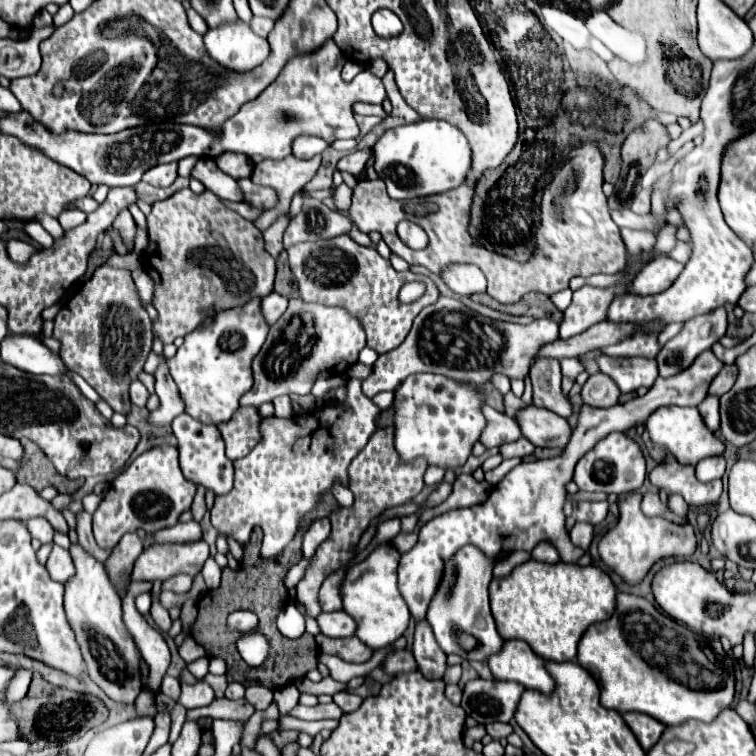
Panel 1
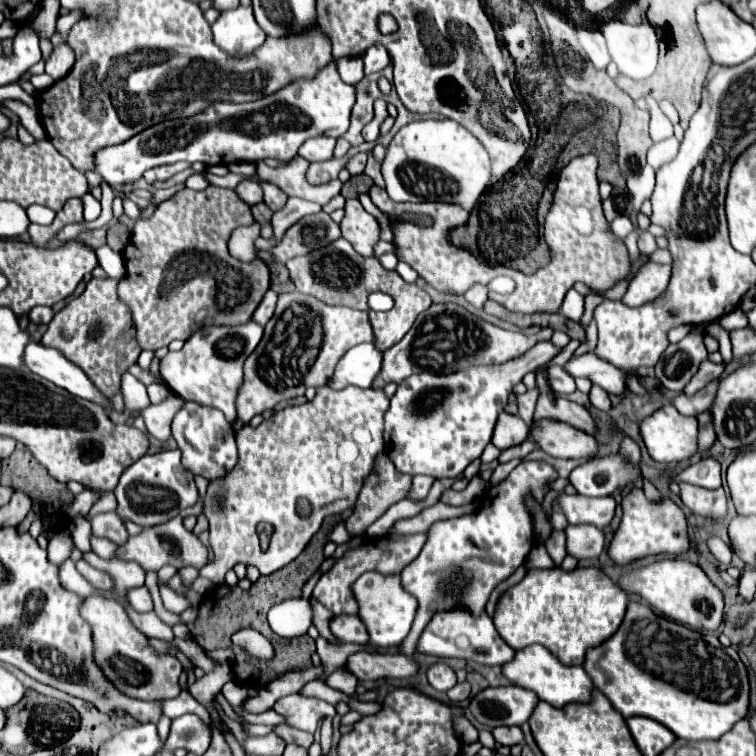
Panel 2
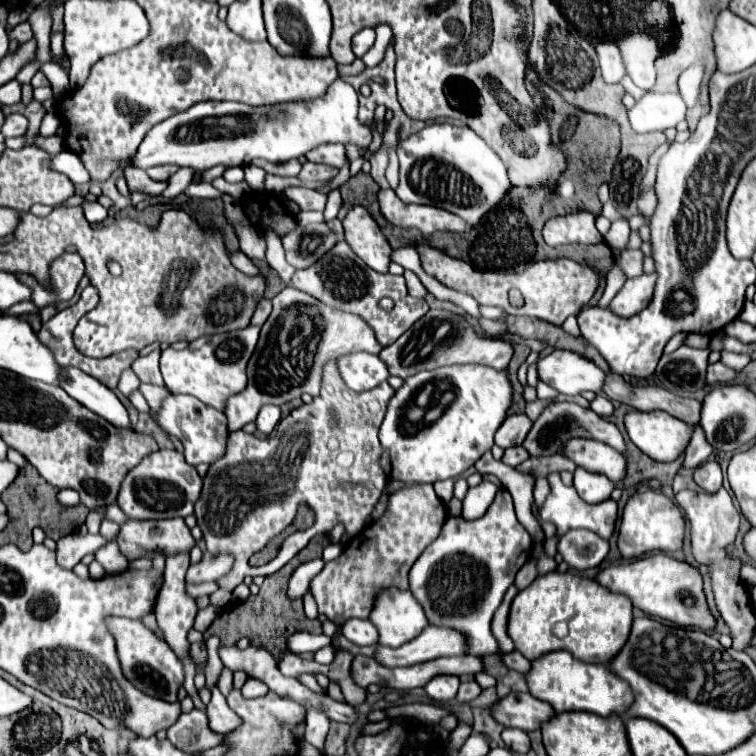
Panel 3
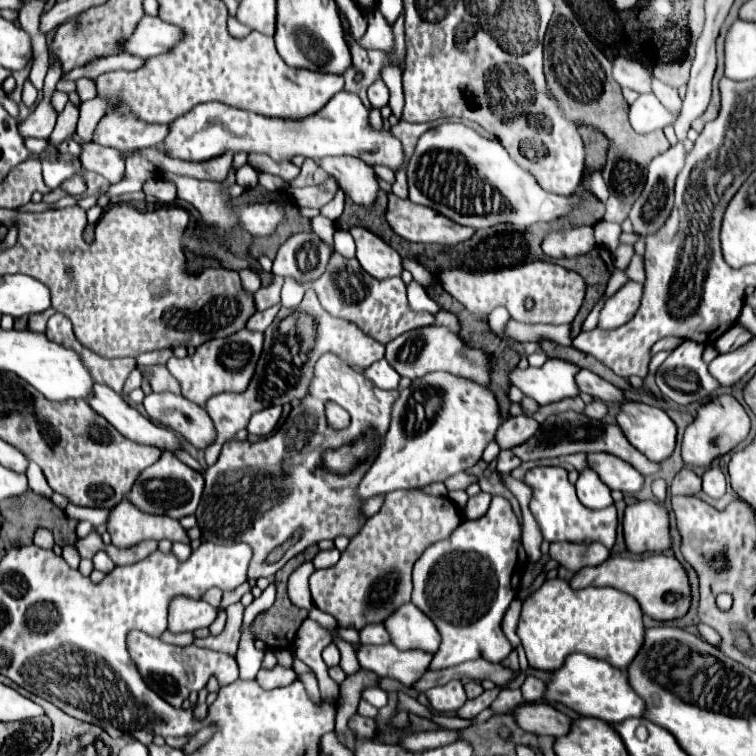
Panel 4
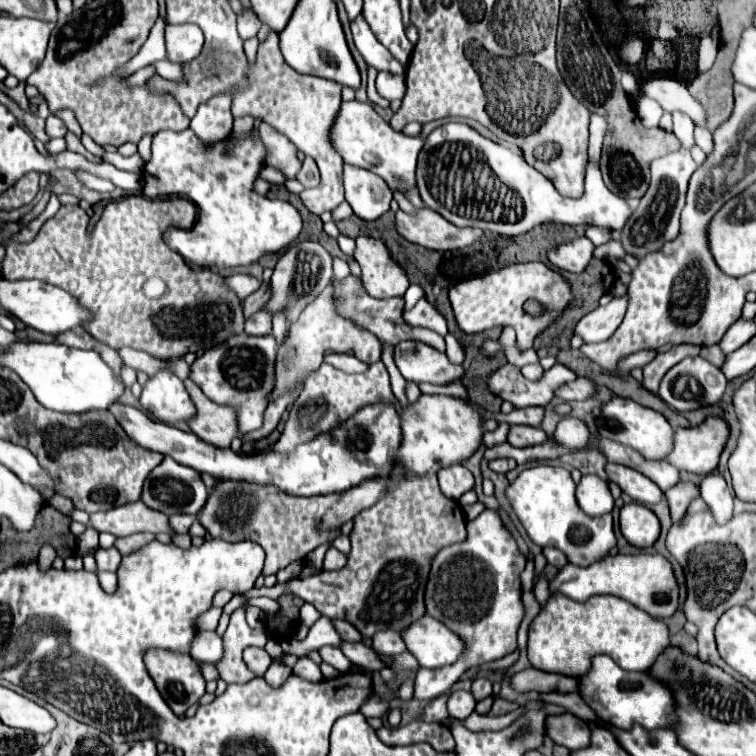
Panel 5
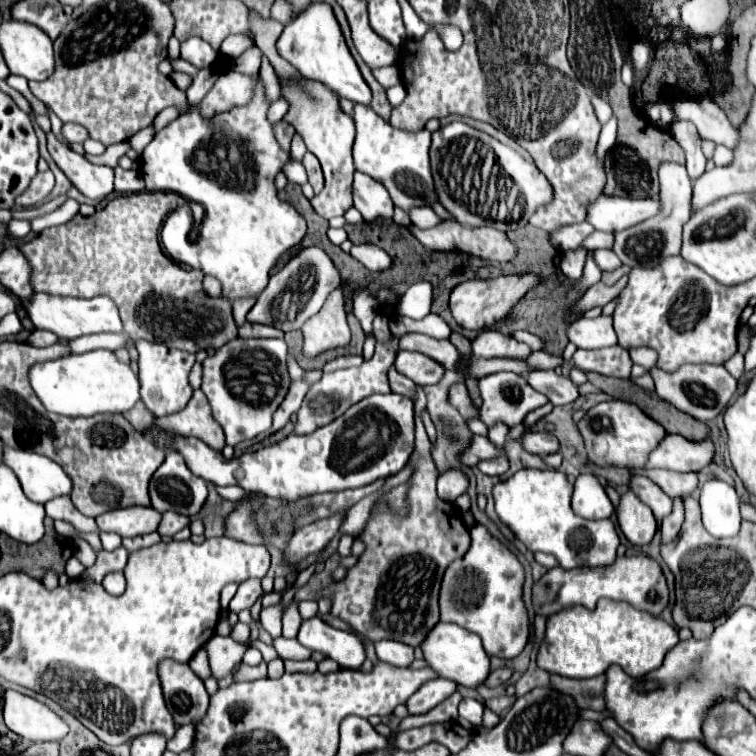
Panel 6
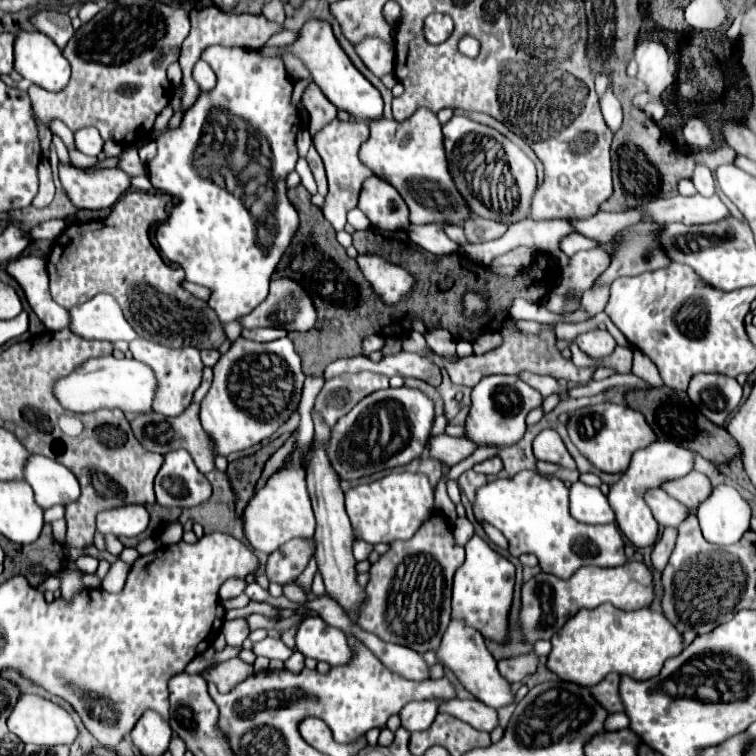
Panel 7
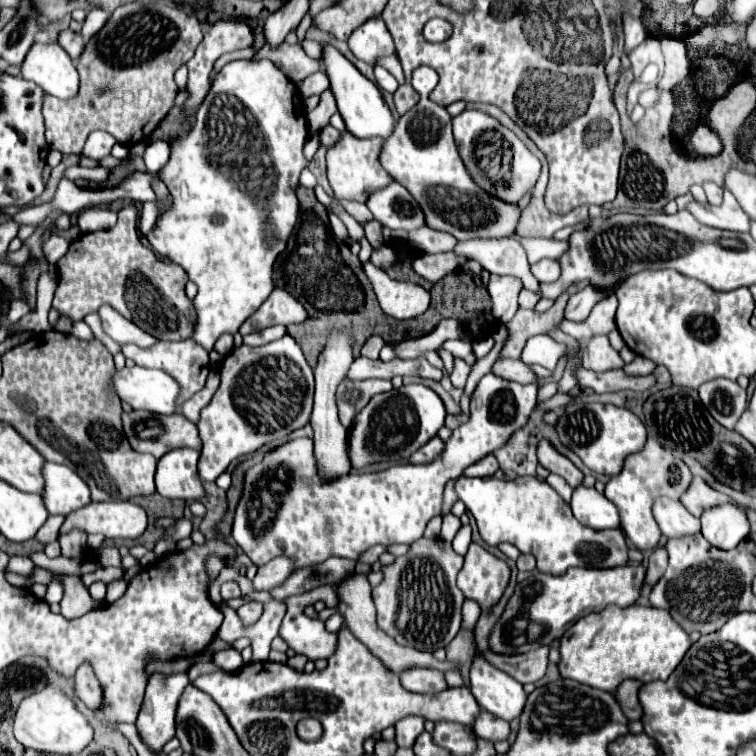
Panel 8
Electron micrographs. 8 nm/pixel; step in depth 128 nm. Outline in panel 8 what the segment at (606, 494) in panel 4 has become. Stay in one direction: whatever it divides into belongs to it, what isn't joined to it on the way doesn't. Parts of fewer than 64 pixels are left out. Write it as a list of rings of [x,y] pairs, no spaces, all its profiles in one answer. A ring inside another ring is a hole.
[[[582,484],[576,486],[570,506],[576,520],[588,528],[604,530],[620,526],[620,516],[616,506],[604,494],[596,492],[596,488],[586,488]]]

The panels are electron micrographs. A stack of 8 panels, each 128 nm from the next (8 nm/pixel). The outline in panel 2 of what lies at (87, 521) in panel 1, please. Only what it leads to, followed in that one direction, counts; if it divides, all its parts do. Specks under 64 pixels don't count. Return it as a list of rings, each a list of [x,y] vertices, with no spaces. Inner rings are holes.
[[[199,500],[196,505],[189,507],[182,512],[174,520],[166,522],[166,524],[158,524],[158,526],[150,526],[144,528],[142,534],[138,536],[130,536],[128,542],[116,551],[116,558],[120,560],[134,560],[138,562],[146,572],[154,570],[158,572],[162,566],[170,564],[174,568],[184,568],[184,566],[194,566],[194,568],[202,568],[208,562],[208,548],[198,540],[196,534],[188,532],[184,528],[183,520],[190,515],[200,515],[203,511],[203,501]]]

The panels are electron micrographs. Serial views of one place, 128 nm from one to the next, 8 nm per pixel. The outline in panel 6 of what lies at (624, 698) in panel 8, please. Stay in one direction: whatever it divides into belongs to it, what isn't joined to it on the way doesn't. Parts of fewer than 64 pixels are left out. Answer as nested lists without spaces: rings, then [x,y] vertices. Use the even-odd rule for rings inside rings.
[[[550,676],[550,686],[556,692],[568,692],[576,700],[578,708],[590,708],[596,712],[604,710],[604,676],[594,676],[586,680],[572,680],[564,676]]]

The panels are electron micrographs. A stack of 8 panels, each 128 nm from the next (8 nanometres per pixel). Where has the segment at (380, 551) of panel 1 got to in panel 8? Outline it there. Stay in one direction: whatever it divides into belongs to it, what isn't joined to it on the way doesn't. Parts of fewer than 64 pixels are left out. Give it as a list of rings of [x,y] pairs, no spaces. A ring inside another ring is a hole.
[[[466,600],[462,608],[462,630],[474,630],[476,622],[480,618],[480,606],[474,600]],[[480,652],[474,654],[470,664],[470,690],[480,708],[508,722],[518,718],[526,704],[522,686],[512,676],[488,664]]]

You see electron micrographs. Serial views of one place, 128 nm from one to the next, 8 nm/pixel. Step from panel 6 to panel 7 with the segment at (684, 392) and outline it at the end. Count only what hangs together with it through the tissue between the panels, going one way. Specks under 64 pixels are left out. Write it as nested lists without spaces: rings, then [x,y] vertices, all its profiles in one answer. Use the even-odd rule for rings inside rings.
[[[698,372],[688,384],[688,398],[714,424],[722,426],[742,400],[742,386],[724,374]]]

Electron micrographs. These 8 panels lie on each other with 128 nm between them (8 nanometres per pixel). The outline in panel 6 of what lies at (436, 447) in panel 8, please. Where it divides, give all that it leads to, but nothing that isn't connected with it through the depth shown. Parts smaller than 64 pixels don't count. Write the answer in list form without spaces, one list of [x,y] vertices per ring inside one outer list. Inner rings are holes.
[[[474,436],[472,446],[462,454],[462,462],[476,468],[480,460],[490,460],[498,456],[504,456],[504,448],[498,448],[496,444],[492,444],[488,436]]]

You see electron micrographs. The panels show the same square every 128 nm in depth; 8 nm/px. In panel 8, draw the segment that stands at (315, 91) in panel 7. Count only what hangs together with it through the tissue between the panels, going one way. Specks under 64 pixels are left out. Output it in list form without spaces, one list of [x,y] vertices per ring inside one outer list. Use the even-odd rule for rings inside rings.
[[[330,124],[320,130],[320,146],[326,146],[326,148],[328,148],[328,146],[332,146],[338,138],[340,138],[340,132],[338,132],[336,128],[332,128]]]

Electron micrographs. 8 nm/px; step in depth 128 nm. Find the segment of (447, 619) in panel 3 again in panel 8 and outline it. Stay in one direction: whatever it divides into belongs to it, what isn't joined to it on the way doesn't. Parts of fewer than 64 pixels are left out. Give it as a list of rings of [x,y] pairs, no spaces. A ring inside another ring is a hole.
[[[472,542],[464,556],[464,566],[458,572],[458,588],[464,592],[464,598],[476,600],[482,612],[490,612],[502,598],[508,580],[508,564]],[[404,716],[404,720],[398,720],[396,724],[396,742],[398,746],[410,748],[414,740],[424,732],[424,718],[422,716]]]

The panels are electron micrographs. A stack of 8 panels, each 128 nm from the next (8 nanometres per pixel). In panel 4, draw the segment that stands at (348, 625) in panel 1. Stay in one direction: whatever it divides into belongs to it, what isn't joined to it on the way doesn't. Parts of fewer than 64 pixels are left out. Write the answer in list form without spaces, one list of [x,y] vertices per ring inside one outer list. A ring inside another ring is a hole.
[[[368,624],[368,628],[360,628],[358,632],[360,644],[386,644],[390,636],[382,624]]]

